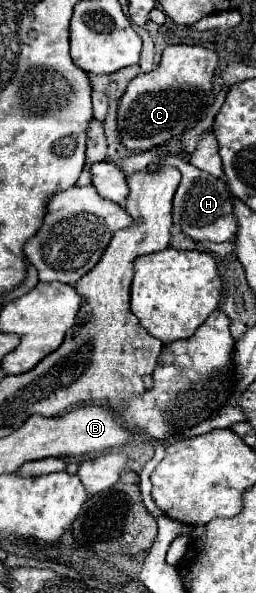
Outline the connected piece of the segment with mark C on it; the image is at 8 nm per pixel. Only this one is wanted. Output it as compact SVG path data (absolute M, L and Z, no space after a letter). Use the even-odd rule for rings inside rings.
M167 46L163 58L153 72L135 76L117 108L119 142L129 152L147 152L163 146L185 130L195 128L213 104L213 74L217 68L217 54L203 46Z

